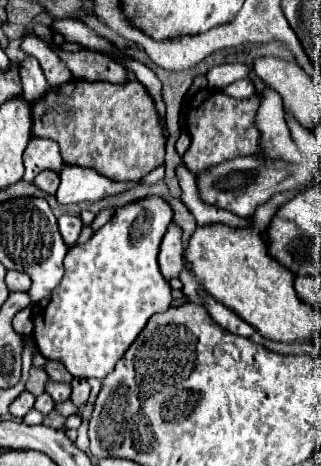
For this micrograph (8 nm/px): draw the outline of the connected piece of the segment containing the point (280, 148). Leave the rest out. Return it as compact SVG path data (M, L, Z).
M272 89L264 91L264 101L258 109L258 125L262 129L262 147L266 157L282 157L292 163L302 161L302 155L296 143L292 141L284 121L282 97L276 95L276 91Z

